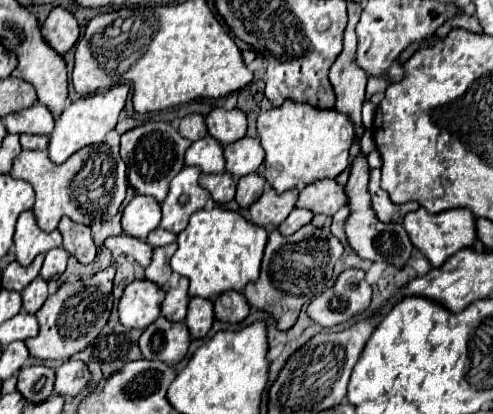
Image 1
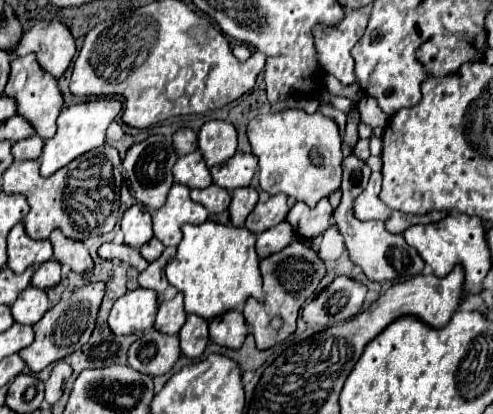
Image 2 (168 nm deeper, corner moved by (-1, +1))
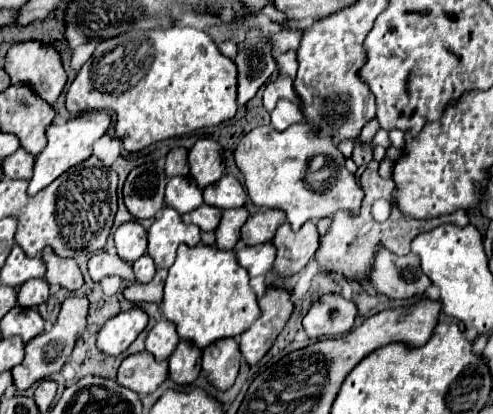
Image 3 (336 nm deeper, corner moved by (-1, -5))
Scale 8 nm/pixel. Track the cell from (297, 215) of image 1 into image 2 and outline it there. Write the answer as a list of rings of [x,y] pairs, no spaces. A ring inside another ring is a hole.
[[[280,222],[278,226],[258,234],[258,242],[256,242],[256,250],[258,250],[258,256],[260,258],[266,258],[278,250],[282,250],[284,246],[290,244],[290,240],[294,238],[294,228],[290,226],[290,222]]]

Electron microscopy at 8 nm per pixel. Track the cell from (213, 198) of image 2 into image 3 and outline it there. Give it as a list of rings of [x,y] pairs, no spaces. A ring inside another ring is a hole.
[[[202,204],[202,206],[196,208],[194,212],[182,216],[182,220],[184,220],[186,224],[198,226],[200,232],[216,230],[216,226],[220,224],[220,218],[222,218],[222,210],[218,210],[218,208],[214,208],[214,206],[208,206],[208,204]]]

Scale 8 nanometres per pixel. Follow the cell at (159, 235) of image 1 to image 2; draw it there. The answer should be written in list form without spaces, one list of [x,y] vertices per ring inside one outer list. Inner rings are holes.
[[[152,238],[150,242],[146,242],[146,244],[140,248],[140,254],[142,254],[148,262],[152,262],[152,260],[158,258],[158,254],[162,254],[162,250],[164,250],[162,242],[158,242],[158,238]]]

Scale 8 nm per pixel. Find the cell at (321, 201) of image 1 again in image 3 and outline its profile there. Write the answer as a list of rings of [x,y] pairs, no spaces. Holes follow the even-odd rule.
[[[306,222],[298,232],[292,232],[290,224],[282,224],[272,240],[278,252],[272,268],[278,272],[278,278],[286,280],[300,272],[316,254],[318,242],[320,236],[316,232],[314,222]]]

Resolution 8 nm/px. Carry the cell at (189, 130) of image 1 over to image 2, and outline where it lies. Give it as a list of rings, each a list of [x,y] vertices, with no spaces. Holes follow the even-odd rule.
[[[180,128],[174,134],[174,148],[176,148],[176,152],[180,156],[198,150],[198,136],[196,136],[196,132],[192,128]]]

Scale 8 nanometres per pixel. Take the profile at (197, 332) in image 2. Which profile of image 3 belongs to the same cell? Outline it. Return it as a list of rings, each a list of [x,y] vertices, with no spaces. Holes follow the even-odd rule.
[[[180,342],[168,358],[170,380],[180,386],[192,384],[200,374],[200,354],[198,348],[190,348],[190,342]]]

